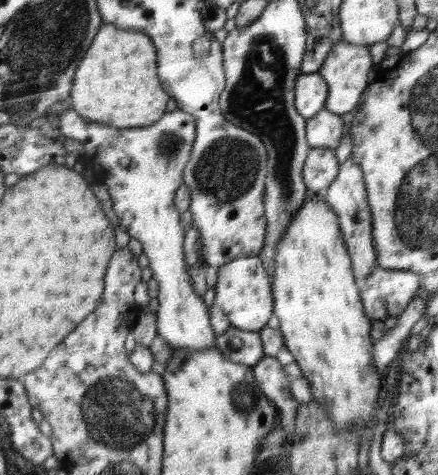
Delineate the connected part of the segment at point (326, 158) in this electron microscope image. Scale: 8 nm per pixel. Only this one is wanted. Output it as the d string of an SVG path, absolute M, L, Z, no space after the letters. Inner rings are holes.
M321 147L312 148L307 155L302 177L307 190L317 192L327 188L337 176L339 164L334 155L334 150Z

